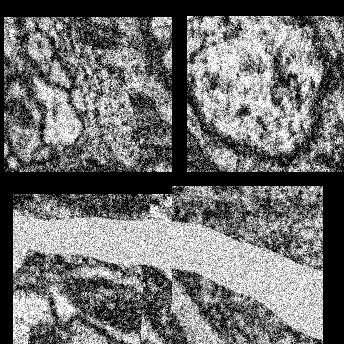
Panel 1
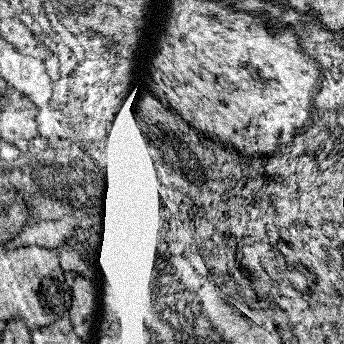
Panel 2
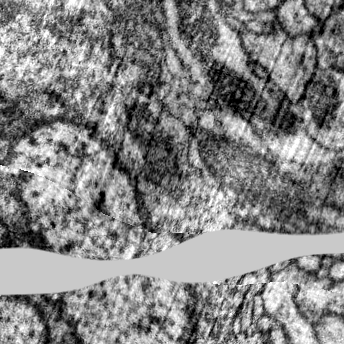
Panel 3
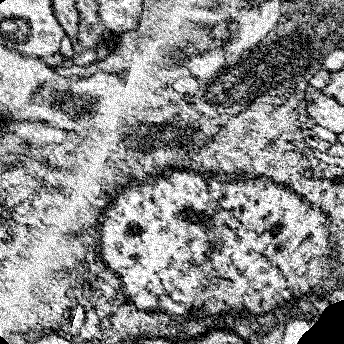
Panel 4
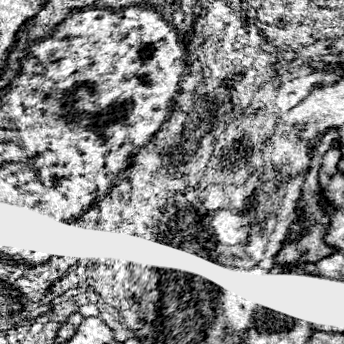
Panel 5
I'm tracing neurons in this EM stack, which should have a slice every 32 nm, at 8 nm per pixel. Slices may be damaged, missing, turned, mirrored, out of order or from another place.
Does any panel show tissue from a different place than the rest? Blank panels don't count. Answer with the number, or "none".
none

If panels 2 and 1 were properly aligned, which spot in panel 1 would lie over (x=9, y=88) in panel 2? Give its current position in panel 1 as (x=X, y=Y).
(x=15, y=82)

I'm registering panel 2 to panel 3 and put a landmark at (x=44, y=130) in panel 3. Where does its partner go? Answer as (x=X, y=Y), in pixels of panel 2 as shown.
(x=283, y=141)

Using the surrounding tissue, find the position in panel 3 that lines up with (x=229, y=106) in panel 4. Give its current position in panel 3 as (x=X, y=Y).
(x=210, y=169)

